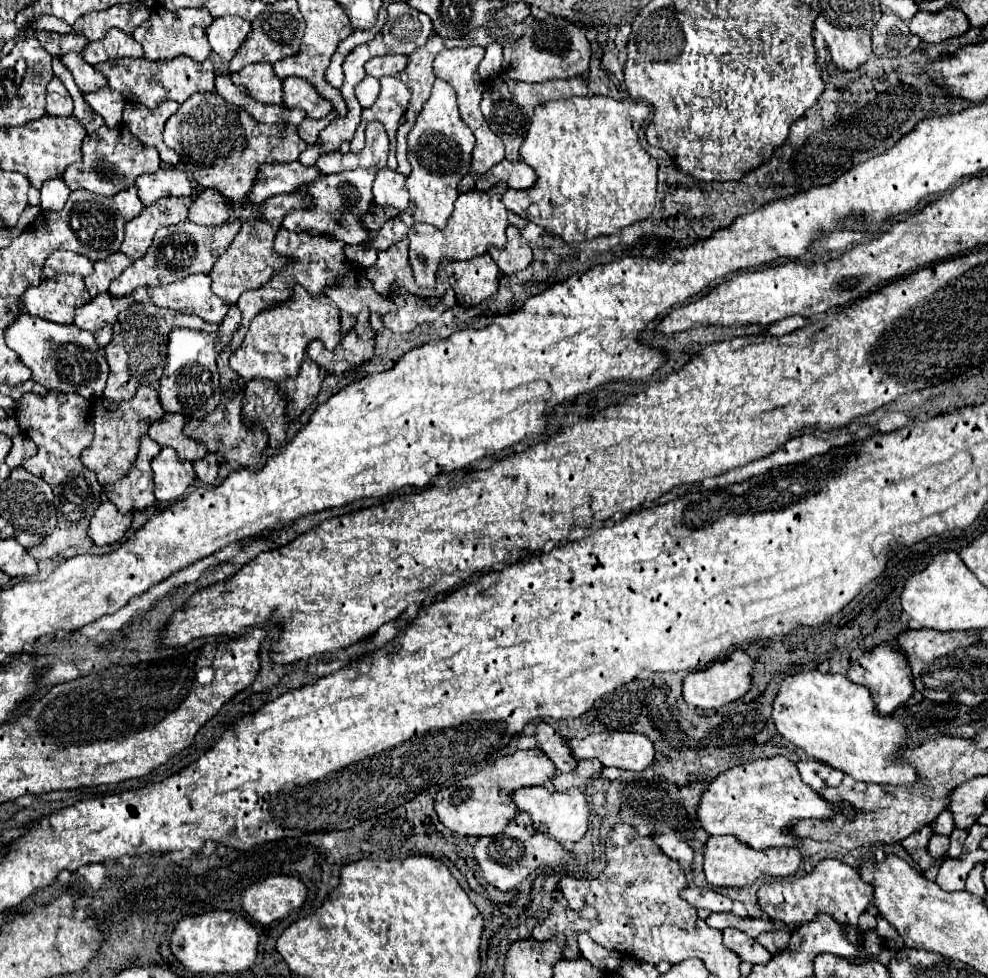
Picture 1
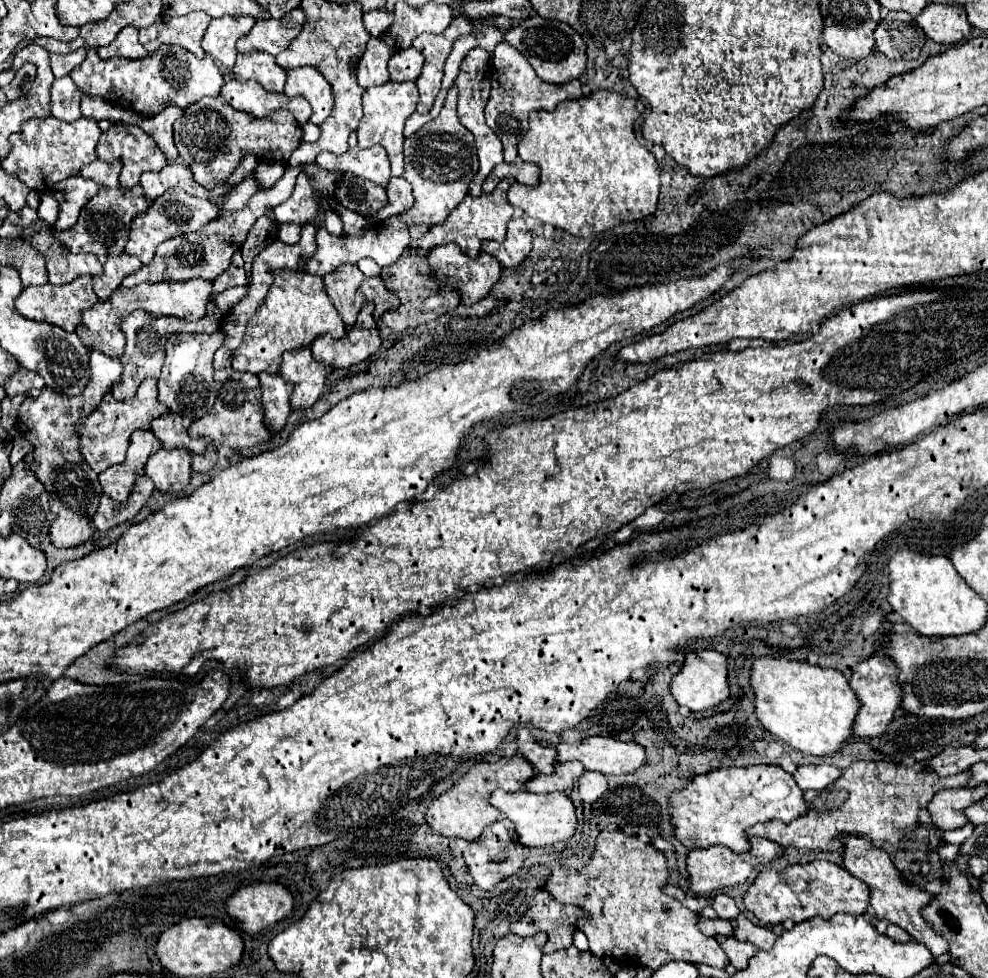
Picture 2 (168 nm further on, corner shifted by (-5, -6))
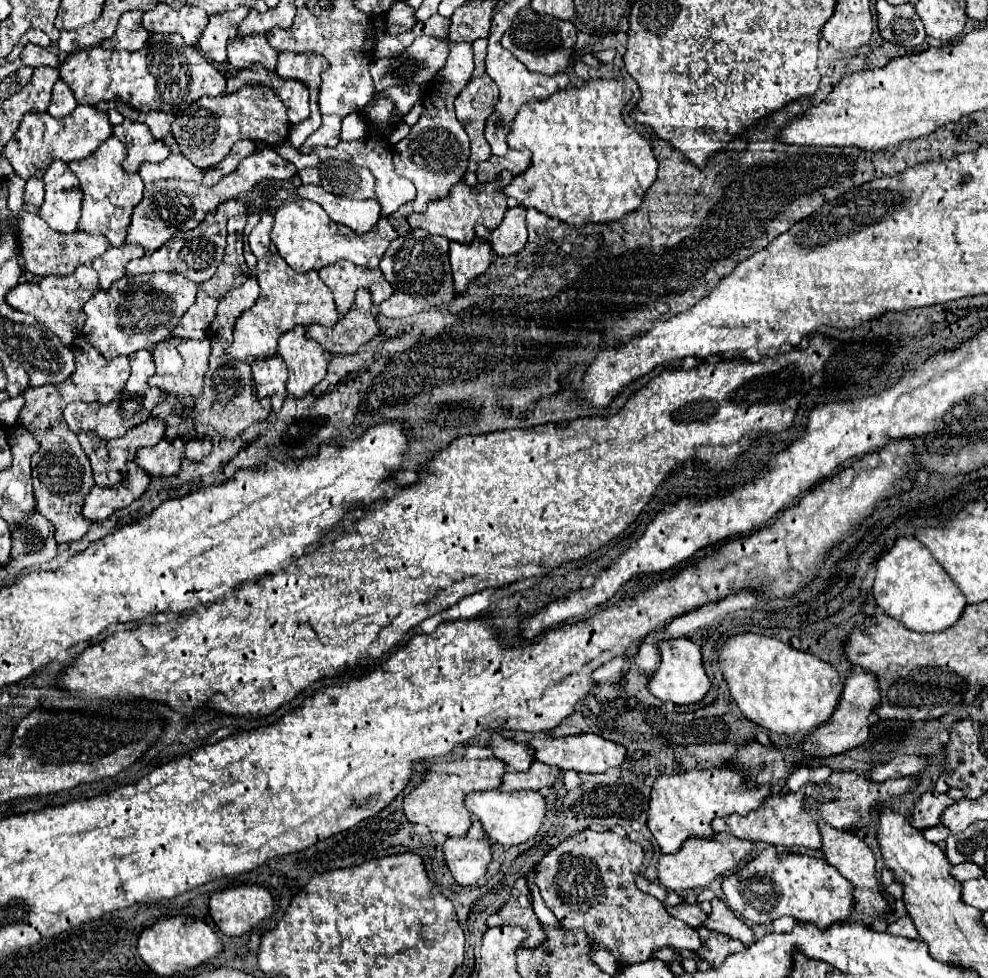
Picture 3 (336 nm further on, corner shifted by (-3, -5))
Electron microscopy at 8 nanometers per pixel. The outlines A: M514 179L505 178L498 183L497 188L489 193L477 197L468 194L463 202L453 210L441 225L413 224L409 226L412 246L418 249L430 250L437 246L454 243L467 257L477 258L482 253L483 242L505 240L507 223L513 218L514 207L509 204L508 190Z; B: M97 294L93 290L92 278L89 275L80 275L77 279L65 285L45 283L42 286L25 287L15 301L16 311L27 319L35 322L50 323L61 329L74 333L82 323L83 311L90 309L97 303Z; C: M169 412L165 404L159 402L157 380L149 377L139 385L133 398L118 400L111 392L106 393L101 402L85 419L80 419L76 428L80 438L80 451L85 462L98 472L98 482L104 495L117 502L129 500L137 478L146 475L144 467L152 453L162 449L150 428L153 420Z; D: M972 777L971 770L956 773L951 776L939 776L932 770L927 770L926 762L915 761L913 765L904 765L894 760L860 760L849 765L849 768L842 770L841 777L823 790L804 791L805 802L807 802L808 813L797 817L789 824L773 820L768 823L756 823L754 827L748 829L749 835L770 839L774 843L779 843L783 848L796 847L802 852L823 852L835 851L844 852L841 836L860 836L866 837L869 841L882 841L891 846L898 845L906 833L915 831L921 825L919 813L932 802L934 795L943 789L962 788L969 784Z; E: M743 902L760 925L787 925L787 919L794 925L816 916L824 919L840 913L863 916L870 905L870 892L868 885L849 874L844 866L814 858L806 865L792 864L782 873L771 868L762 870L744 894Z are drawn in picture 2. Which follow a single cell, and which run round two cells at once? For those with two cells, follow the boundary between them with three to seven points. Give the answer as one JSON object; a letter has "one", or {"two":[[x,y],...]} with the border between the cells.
{"A":"one","B":"one","C":{"two":[[149,430],[136,430],[129,438],[124,460],[98,472]]},"D":"one","E":"one"}

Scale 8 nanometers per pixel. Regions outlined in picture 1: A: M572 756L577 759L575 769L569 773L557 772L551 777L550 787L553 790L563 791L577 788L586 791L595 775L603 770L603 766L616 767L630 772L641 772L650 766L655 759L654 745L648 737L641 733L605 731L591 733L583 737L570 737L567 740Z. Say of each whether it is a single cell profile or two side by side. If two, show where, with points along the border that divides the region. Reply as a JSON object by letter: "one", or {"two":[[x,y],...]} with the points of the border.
{"A":{"two":[[577,760],[579,758],[592,757],[596,758],[603,765]]}}

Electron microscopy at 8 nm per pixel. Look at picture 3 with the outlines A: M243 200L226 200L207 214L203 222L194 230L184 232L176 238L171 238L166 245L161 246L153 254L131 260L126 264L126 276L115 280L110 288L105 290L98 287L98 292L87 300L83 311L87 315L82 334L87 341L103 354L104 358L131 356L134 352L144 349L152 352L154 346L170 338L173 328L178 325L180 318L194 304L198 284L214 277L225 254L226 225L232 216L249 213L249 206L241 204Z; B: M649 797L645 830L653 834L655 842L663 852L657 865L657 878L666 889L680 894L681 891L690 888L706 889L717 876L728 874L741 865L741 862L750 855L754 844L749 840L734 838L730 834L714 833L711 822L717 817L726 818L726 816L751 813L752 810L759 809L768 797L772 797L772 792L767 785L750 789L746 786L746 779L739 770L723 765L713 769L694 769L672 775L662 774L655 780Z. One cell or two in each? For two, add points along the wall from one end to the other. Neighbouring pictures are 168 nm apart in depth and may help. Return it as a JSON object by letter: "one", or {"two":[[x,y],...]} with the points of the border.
{"A":{"two":[[126,275],[159,270],[180,272],[197,284]]},"B":{"two":[[714,833],[710,837],[692,836],[677,851],[663,855]]}}

